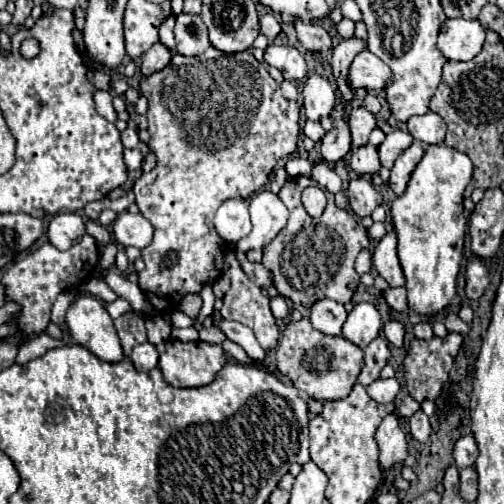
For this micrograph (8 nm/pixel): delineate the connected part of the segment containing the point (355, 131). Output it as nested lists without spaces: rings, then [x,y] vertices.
[[[356,108],[350,112],[350,132],[352,132],[352,148],[360,148],[368,142],[370,132],[376,128],[376,118],[366,108]]]

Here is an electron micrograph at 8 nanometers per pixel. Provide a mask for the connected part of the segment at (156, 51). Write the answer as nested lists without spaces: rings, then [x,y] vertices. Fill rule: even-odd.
[[[156,42],[156,44],[144,54],[140,70],[142,70],[144,76],[150,76],[150,74],[166,68],[170,60],[172,60],[172,52],[170,52],[162,42]]]

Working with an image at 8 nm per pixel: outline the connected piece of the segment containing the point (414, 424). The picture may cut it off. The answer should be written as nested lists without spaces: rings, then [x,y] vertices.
[[[418,410],[412,418],[410,418],[410,434],[418,440],[418,442],[426,442],[430,436],[430,422],[428,416],[424,414],[424,410]]]

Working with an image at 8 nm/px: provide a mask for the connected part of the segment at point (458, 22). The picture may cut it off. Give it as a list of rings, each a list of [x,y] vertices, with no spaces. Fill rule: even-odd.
[[[448,18],[438,36],[438,48],[448,60],[472,60],[484,46],[486,30],[478,20]]]

